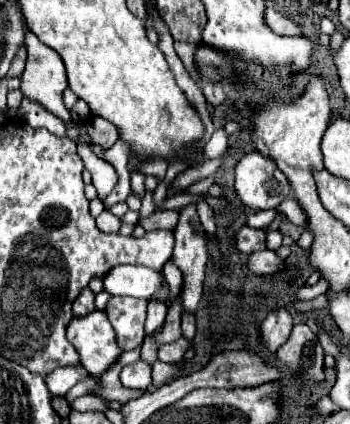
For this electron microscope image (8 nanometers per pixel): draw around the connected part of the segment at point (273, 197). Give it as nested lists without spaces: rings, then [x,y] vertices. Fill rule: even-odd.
[[[251,152],[245,154],[235,168],[235,190],[245,206],[253,210],[271,210],[291,194],[291,184],[277,168],[275,160]]]

